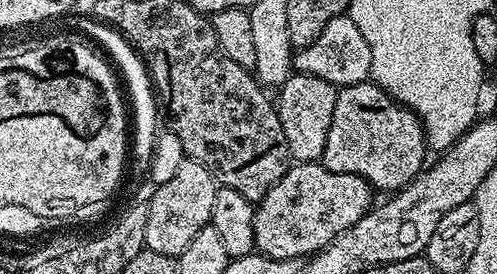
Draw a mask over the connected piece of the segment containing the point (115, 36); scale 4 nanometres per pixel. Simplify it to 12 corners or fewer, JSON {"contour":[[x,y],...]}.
{"contour":[[91,16],[76,26],[114,64],[131,115],[129,172],[146,175],[159,126],[148,68]]}

